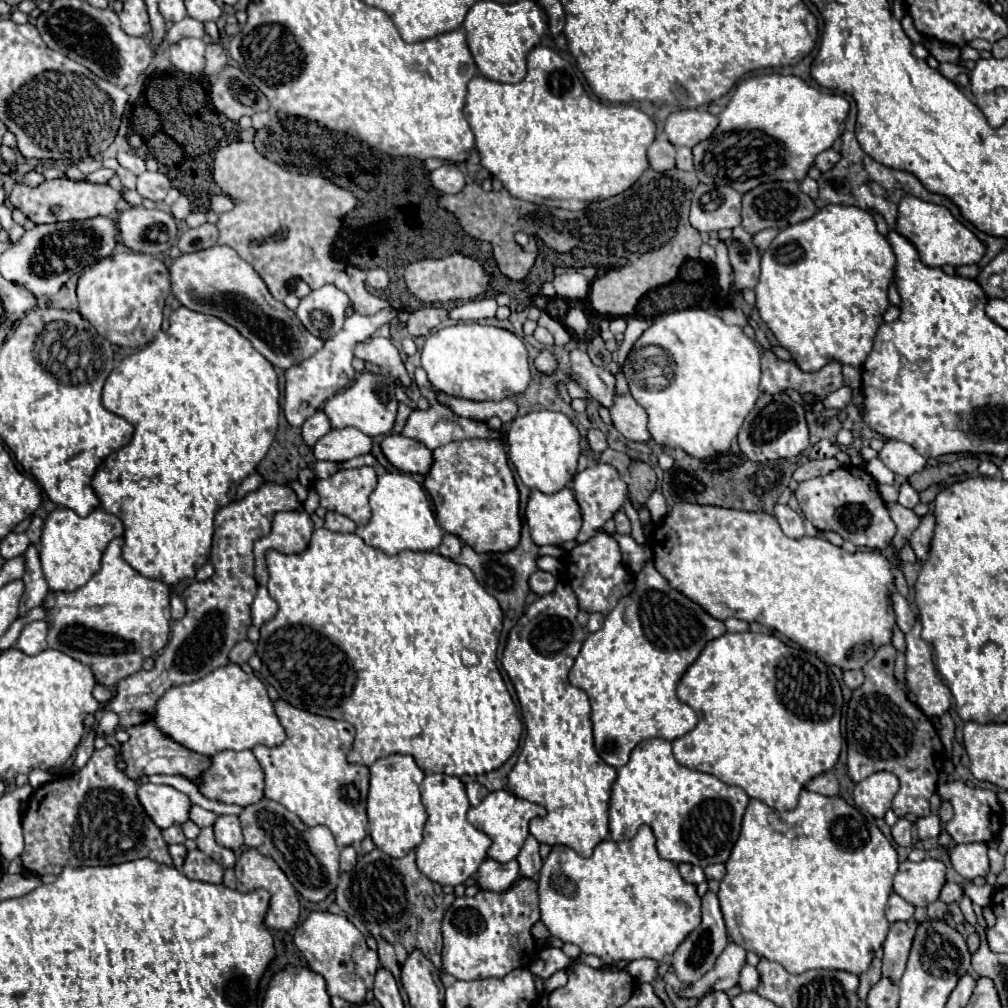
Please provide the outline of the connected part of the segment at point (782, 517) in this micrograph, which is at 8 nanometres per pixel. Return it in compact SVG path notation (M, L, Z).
M776 504L774 516L782 528L782 532L790 538L802 538L806 534L804 530L804 520L786 504Z

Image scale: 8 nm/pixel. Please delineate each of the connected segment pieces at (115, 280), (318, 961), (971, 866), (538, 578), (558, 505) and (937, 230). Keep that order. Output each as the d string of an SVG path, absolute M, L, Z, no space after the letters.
M116 252L88 266L78 278L78 312L108 342L128 348L144 348L162 326L164 300L170 294L170 278L166 264L150 254Z
M312 912L296 928L294 944L304 954L308 966L324 976L330 996L340 996L350 1004L358 1004L364 1000L366 992L372 990L378 954L366 946L366 938L352 922L348 922L348 918L330 912Z
M986 842L956 844L950 852L950 862L960 876L964 876L966 880L974 880L976 876L988 874L986 850L988 850Z
M536 570L536 572L530 576L528 584L530 584L530 590L532 590L532 592L536 592L538 596L544 596L544 594L552 592L552 588L556 588L558 578L556 578L554 574L550 574L550 572Z
M562 488L556 494L532 490L524 518L536 546L562 544L574 540L576 532L580 532L580 508L570 488Z
M904 196L898 206L896 232L902 234L908 242L914 244L922 264L926 266L964 266L978 264L984 256L984 244L964 226L960 224L948 208L924 202L916 196Z

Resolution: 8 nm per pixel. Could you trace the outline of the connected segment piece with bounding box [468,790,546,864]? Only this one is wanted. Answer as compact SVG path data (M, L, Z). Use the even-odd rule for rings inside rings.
M498 790L498 792L490 792L476 808L470 808L468 820L474 828L478 828L490 836L492 846L488 848L488 858L506 864L508 860L514 860L518 856L518 852L528 836L528 822L538 814L546 814L546 810L534 802L514 796L512 792Z

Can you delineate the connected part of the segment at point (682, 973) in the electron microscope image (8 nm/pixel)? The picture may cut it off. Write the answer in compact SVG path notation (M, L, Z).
M706 892L702 896L702 922L698 928L694 928L686 940L678 946L678 950L672 956L672 966L676 976L684 982L684 984L692 984L698 978L702 978L708 970L714 968L718 956L722 954L722 950L728 944L728 932L722 920L722 912L720 912L720 904L718 904L718 896L714 892Z

